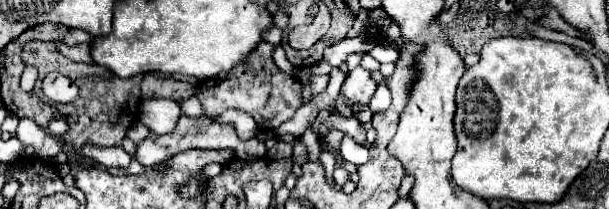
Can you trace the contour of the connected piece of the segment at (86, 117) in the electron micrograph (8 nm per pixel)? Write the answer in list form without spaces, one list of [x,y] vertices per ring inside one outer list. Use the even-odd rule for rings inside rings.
[[[28,41],[22,47],[22,63],[38,69],[38,79],[34,93],[40,99],[46,99],[46,95],[40,89],[40,83],[46,73],[58,71],[72,79],[80,87],[80,95],[76,101],[72,101],[66,109],[60,109],[68,115],[70,131],[62,135],[62,139],[72,147],[80,149],[82,143],[90,141],[100,147],[110,145],[122,145],[122,139],[128,131],[128,127],[138,119],[138,105],[140,105],[140,81],[142,75],[134,75],[130,79],[118,79],[112,71],[100,67],[100,65],[86,65],[86,63],[74,63],[68,57],[64,57],[54,43],[40,43],[40,41]]]

